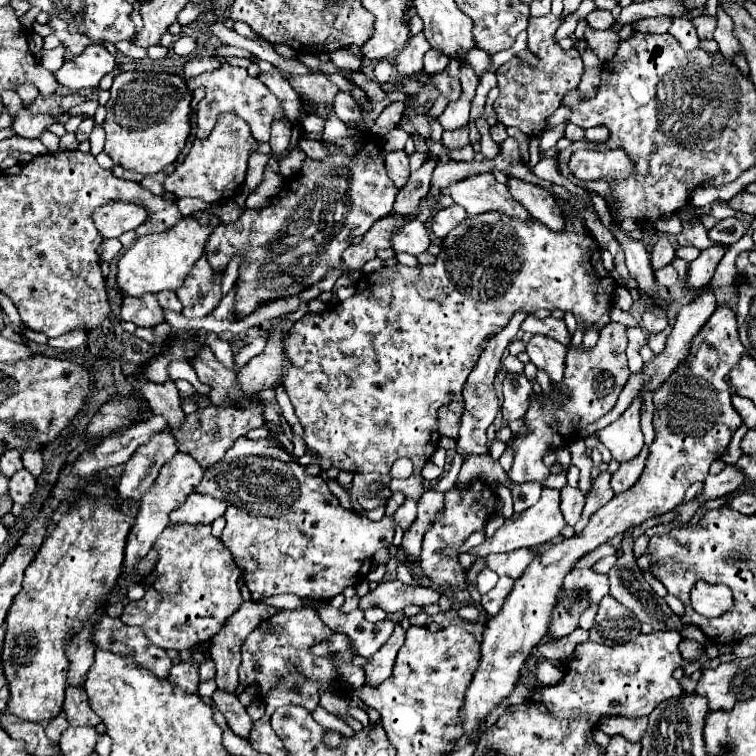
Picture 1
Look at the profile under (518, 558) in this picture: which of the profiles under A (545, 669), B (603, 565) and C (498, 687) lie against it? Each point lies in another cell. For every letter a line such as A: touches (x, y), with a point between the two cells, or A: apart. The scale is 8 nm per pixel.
A: apart
B: apart
C: touches (527, 567)

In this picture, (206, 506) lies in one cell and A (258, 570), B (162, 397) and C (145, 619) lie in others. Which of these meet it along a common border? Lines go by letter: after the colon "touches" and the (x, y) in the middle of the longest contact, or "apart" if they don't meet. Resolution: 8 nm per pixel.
A: touches (214, 499)
B: apart
C: touches (190, 523)

